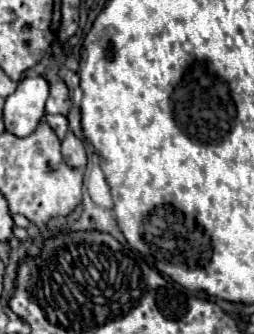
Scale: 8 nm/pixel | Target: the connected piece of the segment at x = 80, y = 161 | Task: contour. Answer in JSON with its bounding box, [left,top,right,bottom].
[62,131,86,169]

